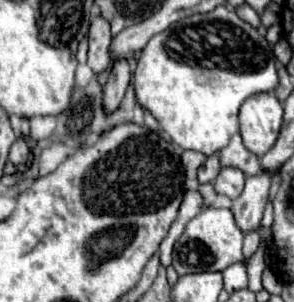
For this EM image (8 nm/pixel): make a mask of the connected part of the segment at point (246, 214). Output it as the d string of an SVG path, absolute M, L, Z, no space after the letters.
M261 170L255 176L247 176L243 192L233 200L231 210L235 214L235 222L239 224L239 228L243 228L245 234L249 230L259 230L259 222L271 188L271 178L273 174L267 170Z

